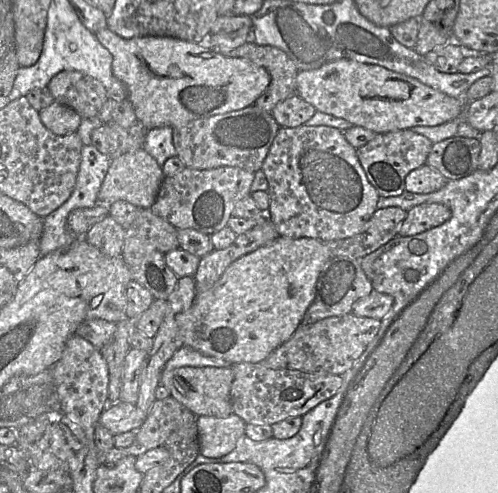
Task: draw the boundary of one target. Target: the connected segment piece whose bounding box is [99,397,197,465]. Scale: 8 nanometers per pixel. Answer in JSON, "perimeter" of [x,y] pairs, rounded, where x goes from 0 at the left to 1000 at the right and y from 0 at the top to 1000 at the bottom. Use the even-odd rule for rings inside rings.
{"perimeter":[[[345,805],[313,811],[275,872],[269,897],[253,909],[227,907],[213,917],[199,915],[199,941],[221,943],[255,925],[275,929],[303,911],[327,905],[345,878],[380,854],[394,852],[396,846],[380,830]]]}

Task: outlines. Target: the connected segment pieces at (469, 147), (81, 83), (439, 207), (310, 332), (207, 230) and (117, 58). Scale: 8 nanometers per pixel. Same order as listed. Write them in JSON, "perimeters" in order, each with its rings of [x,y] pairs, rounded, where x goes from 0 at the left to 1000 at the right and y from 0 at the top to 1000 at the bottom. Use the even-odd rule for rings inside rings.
{"perimeters":[[[[910,276],[867,292],[855,333],[882,347],[898,365],[918,365],[950,351],[962,337],[966,294],[962,280]]],[[[124,144],[114,148],[98,164],[94,178],[106,195],[108,205],[141,217],[153,225],[165,241],[193,241],[217,201],[213,181],[203,166],[159,144]]],[[[849,412],[817,428],[799,479],[835,477],[894,452],[906,440],[902,420],[884,412]]],[[[707,635],[655,645],[627,657],[602,657],[586,684],[554,706],[522,738],[544,748],[584,748],[635,759],[669,759],[687,765],[687,779],[699,785],[739,722],[763,694],[765,686],[759,686],[763,659],[765,651],[761,647],[715,641]]],[[[371,339],[345,357],[329,359],[313,408],[301,426],[353,465],[390,465],[422,479],[456,456],[474,412],[502,394],[510,357],[512,349],[472,339],[440,339],[414,345]]],[[[209,57],[191,65],[195,81],[225,112],[227,152],[255,183],[255,199],[275,241],[295,260],[361,258],[388,243],[452,231],[512,213],[542,170],[536,142],[488,118],[450,114],[400,87],[347,75],[285,73],[251,79]]]]}

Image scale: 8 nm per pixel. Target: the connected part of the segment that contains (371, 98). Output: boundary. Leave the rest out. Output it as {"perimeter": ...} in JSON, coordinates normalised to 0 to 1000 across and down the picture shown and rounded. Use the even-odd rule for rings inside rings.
{"perimeter":[[[693,118],[659,126],[639,140],[600,144],[594,156],[594,193],[631,215],[635,225],[689,239],[711,256],[745,264],[755,272],[890,252],[926,235],[942,207],[936,197],[920,201],[900,195],[813,150]]]}

